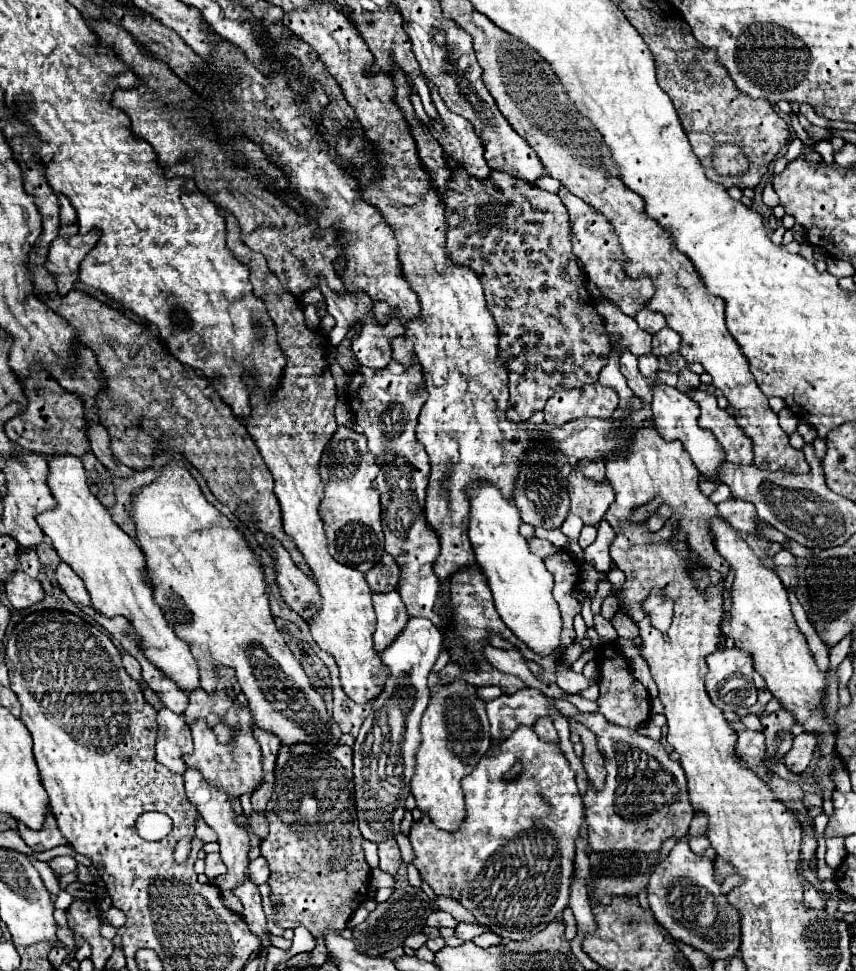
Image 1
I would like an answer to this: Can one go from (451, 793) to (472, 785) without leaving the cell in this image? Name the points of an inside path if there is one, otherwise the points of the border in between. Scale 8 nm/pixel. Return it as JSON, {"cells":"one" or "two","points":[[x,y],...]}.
{"cells":"two","points":[[423,815],[427,815],[431,822],[442,831],[458,832],[467,817],[461,780],[475,770],[481,758],[489,750]]}

